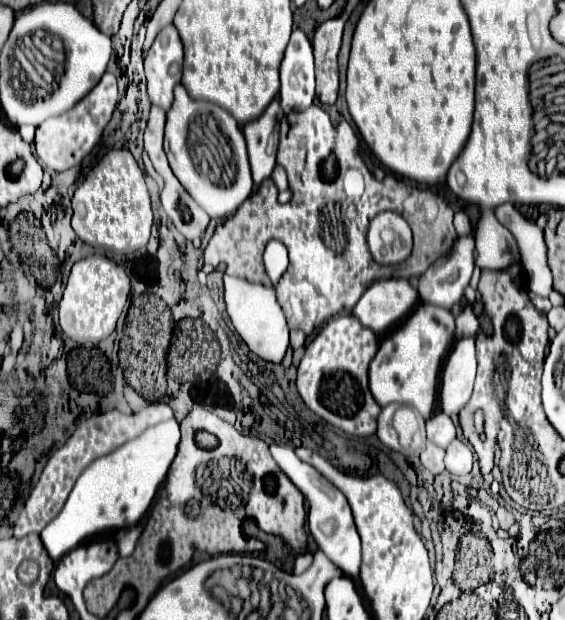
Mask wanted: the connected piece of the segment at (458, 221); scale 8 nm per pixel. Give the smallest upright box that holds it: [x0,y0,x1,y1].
[455,212,471,236]

